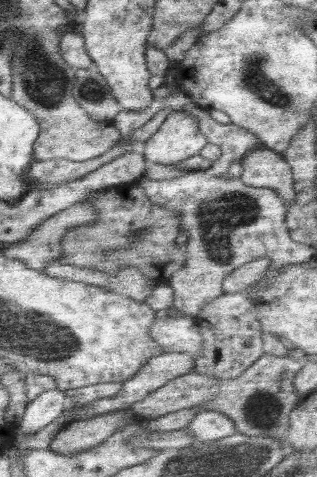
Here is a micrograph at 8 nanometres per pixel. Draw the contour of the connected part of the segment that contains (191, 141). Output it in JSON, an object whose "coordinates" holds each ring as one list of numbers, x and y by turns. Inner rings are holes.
{"coordinates":[[173,111,159,130,143,142,142,152,148,164,171,164,199,154,207,143,193,116,187,112]]}

